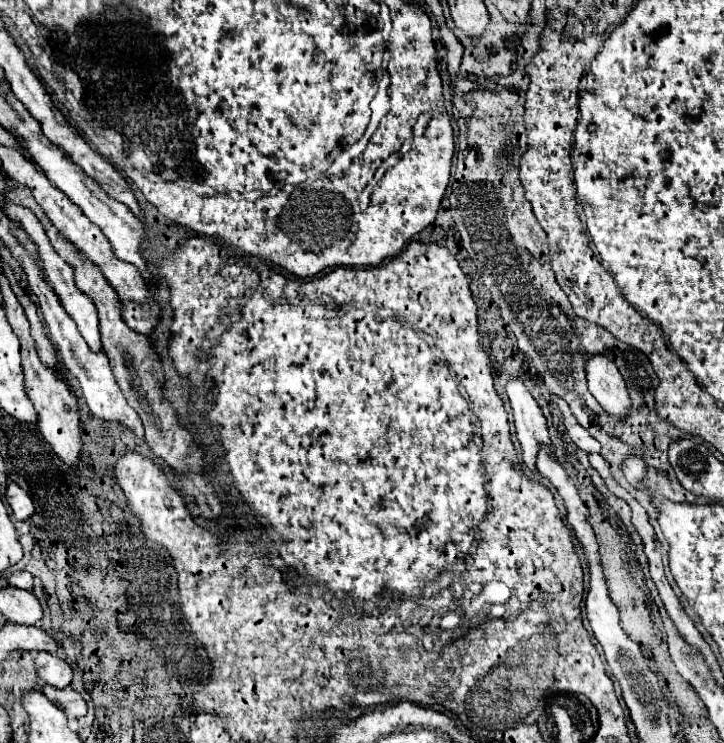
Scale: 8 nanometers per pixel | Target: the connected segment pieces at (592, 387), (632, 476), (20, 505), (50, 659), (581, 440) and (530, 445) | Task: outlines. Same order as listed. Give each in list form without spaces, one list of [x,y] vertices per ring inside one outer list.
[[[591,355],[585,363],[585,375],[589,393],[601,403],[607,413],[615,417],[625,417],[629,413],[631,399],[625,381],[609,355]]]
[[[631,455],[631,457],[627,457],[623,461],[621,471],[623,471],[625,479],[631,481],[631,485],[641,485],[643,479],[647,477],[649,467],[647,467],[647,463],[645,463],[645,459],[641,455]]]
[[[9,483],[7,491],[5,491],[5,499],[11,505],[15,519],[25,521],[33,515],[33,499],[17,483]]]
[[[41,651],[35,659],[35,665],[37,665],[37,673],[41,677],[43,683],[47,685],[53,685],[57,689],[63,689],[71,683],[73,679],[73,669],[67,661],[47,653],[47,651]]]
[[[553,397],[553,403],[559,407],[559,411],[561,411],[561,415],[563,415],[563,425],[565,425],[565,429],[567,429],[569,437],[573,439],[573,443],[575,443],[579,449],[589,451],[589,453],[591,453],[591,451],[599,451],[601,445],[589,435],[587,429],[583,429],[583,427],[577,423],[577,419],[573,417],[569,405],[567,405],[563,399],[559,399],[559,397]]]
[[[513,379],[507,383],[507,395],[511,399],[511,407],[515,415],[517,439],[523,449],[523,463],[529,467],[529,471],[535,471],[539,445],[551,447],[549,433],[547,433],[547,421],[537,401],[531,397],[531,393],[527,391],[521,379]]]

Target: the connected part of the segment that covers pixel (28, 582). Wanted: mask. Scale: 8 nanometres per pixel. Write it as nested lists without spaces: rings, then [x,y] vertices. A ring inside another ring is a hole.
[[[15,571],[11,577],[9,577],[9,583],[13,587],[19,587],[19,589],[33,589],[33,575],[29,571]]]

